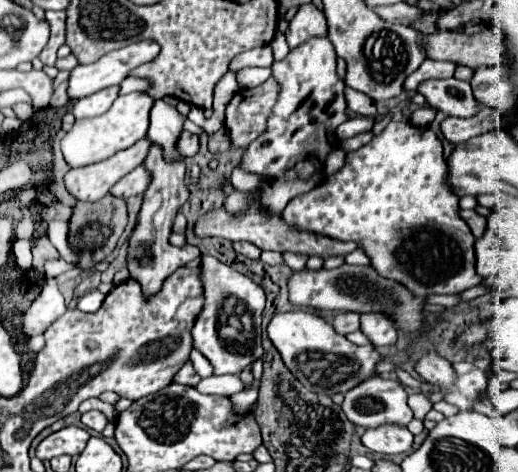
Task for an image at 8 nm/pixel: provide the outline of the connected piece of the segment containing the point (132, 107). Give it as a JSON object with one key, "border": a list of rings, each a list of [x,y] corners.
{"border":[[[129,93],[115,99],[113,107],[103,117],[91,117],[91,119],[79,119],[71,127],[71,131],[61,139],[61,151],[65,161],[71,167],[83,167],[91,165],[103,159],[109,159],[121,149],[131,147],[139,139],[147,135],[149,129],[149,111],[153,107],[155,99],[149,93]]]}

